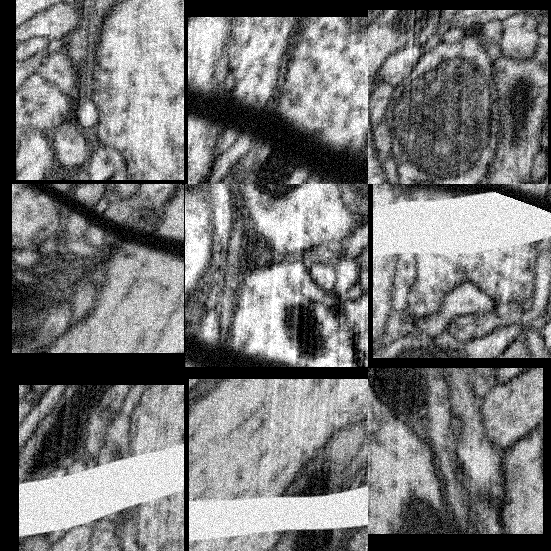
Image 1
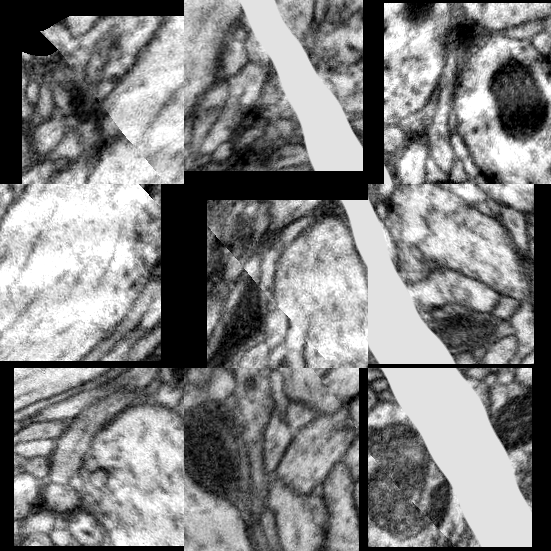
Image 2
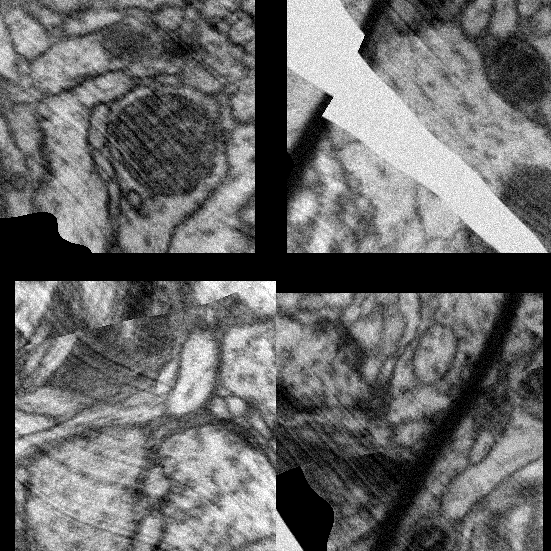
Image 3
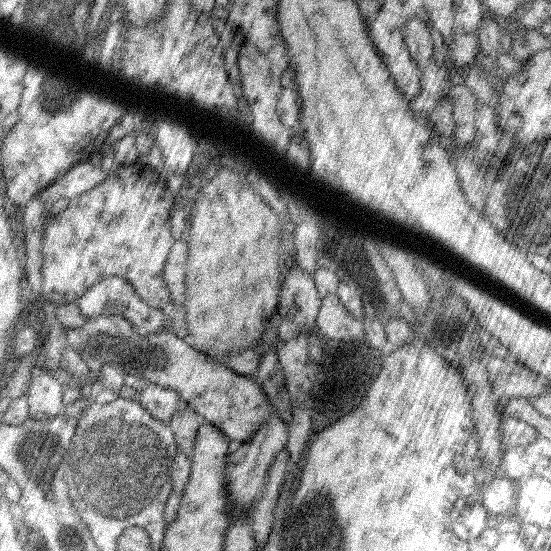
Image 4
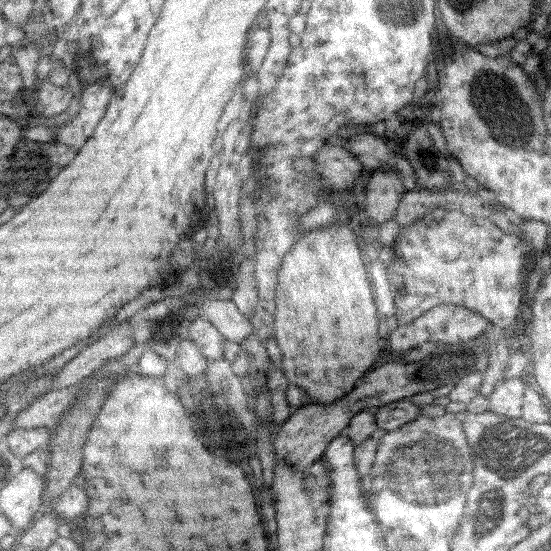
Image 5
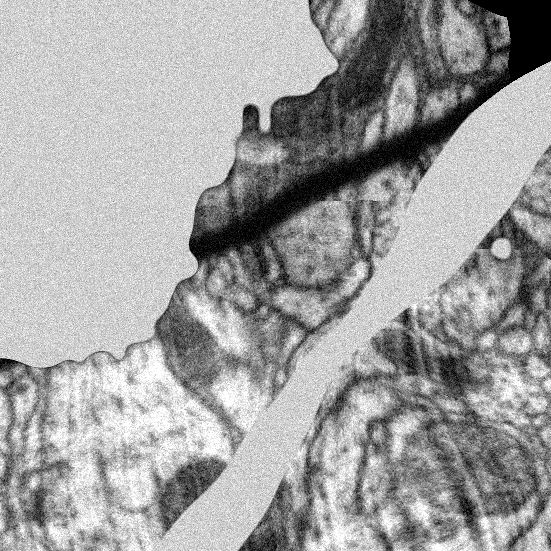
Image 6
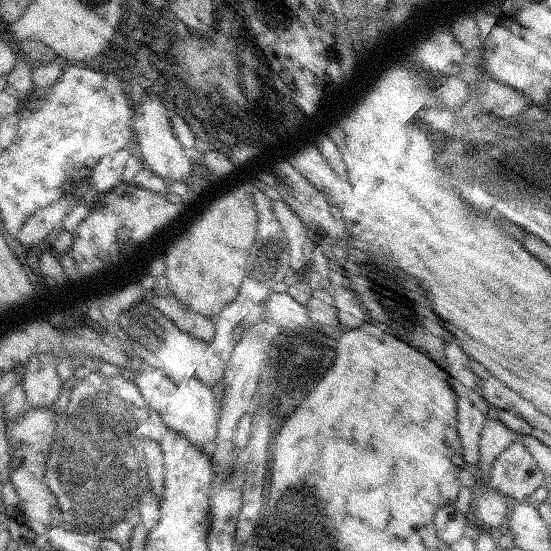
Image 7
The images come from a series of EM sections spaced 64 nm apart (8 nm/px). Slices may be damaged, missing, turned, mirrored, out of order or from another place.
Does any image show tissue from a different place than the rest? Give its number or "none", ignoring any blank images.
none

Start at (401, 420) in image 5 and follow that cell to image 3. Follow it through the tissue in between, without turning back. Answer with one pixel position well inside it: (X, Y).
(75, 204)

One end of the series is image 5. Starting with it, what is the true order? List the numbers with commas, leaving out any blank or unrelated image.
5, 2, 4, 1, 7, 3, 6

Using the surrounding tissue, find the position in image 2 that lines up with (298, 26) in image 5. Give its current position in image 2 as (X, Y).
(307, 38)

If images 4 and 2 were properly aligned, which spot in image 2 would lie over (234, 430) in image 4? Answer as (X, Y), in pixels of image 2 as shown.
(314, 474)

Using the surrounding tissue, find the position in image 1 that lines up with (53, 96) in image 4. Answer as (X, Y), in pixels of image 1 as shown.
(316, 342)

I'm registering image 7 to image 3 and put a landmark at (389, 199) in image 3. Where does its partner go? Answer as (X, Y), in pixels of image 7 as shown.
(425, 497)

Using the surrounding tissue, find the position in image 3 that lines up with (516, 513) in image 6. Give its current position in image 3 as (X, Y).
(184, 195)

